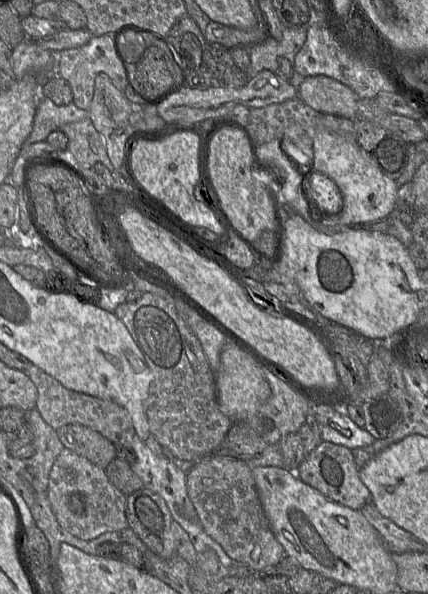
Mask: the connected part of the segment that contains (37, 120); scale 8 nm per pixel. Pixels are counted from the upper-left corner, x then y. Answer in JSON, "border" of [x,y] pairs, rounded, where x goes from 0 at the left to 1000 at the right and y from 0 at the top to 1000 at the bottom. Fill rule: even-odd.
{"border":[[[89,162],[77,214],[58,244],[107,237],[110,229],[140,214],[206,197],[201,185],[185,184],[171,172],[136,178],[114,165]]]}

